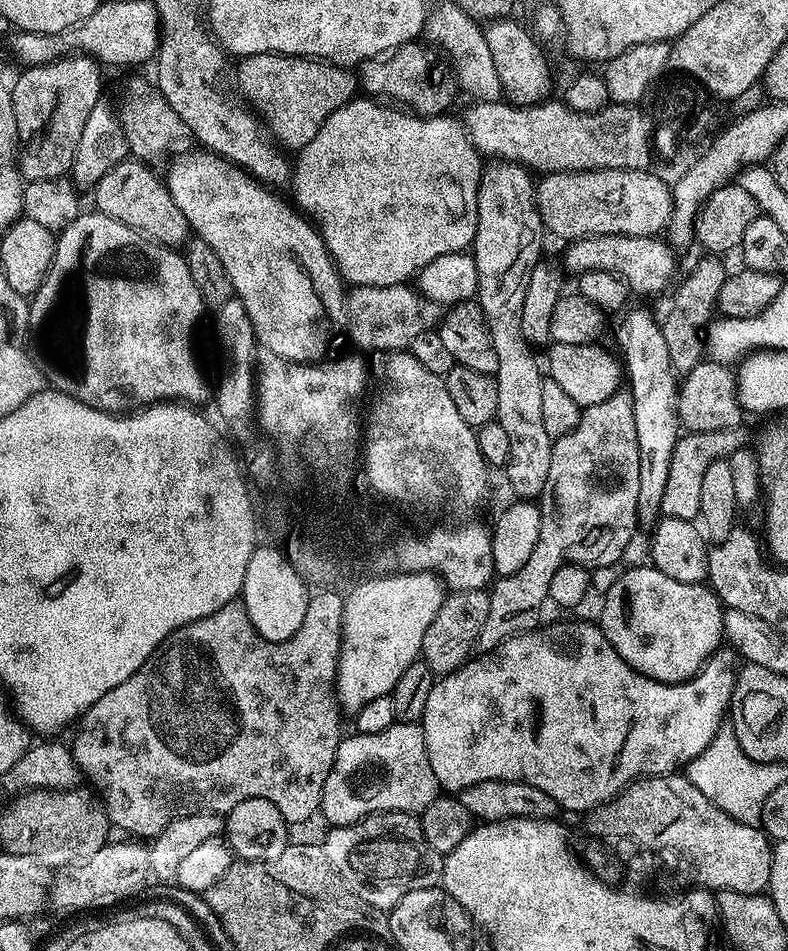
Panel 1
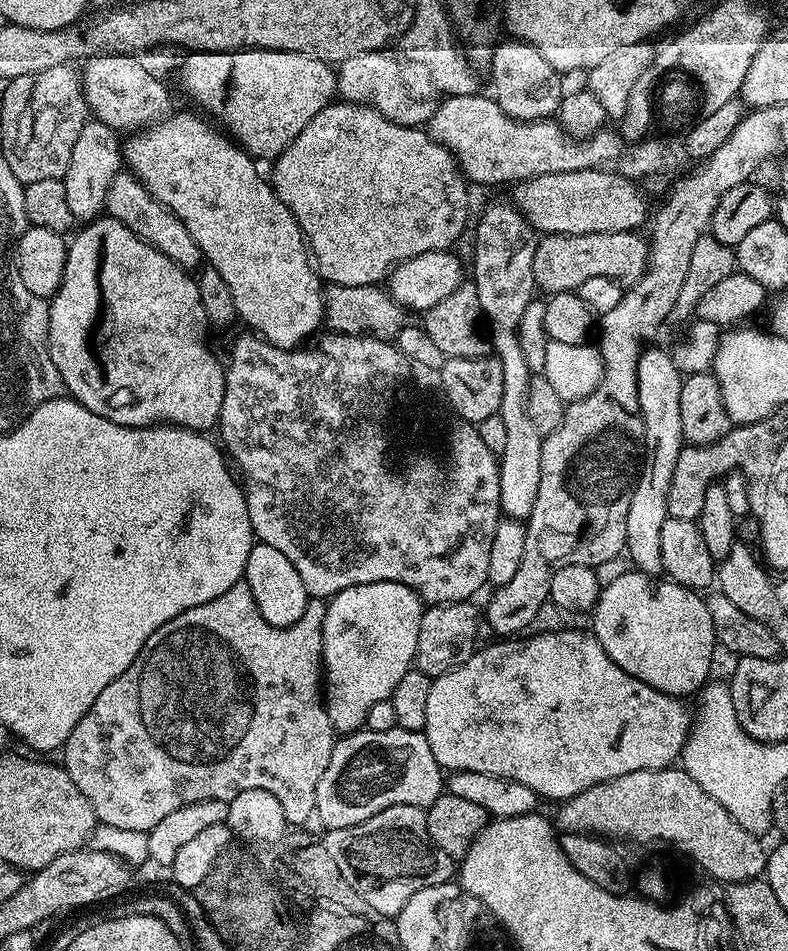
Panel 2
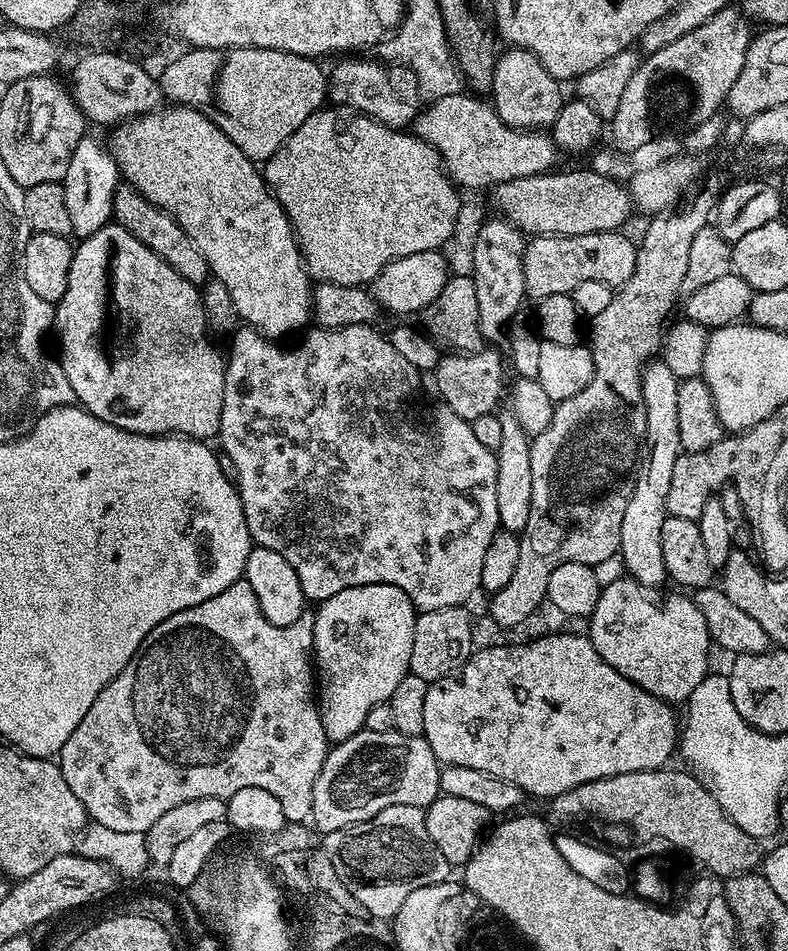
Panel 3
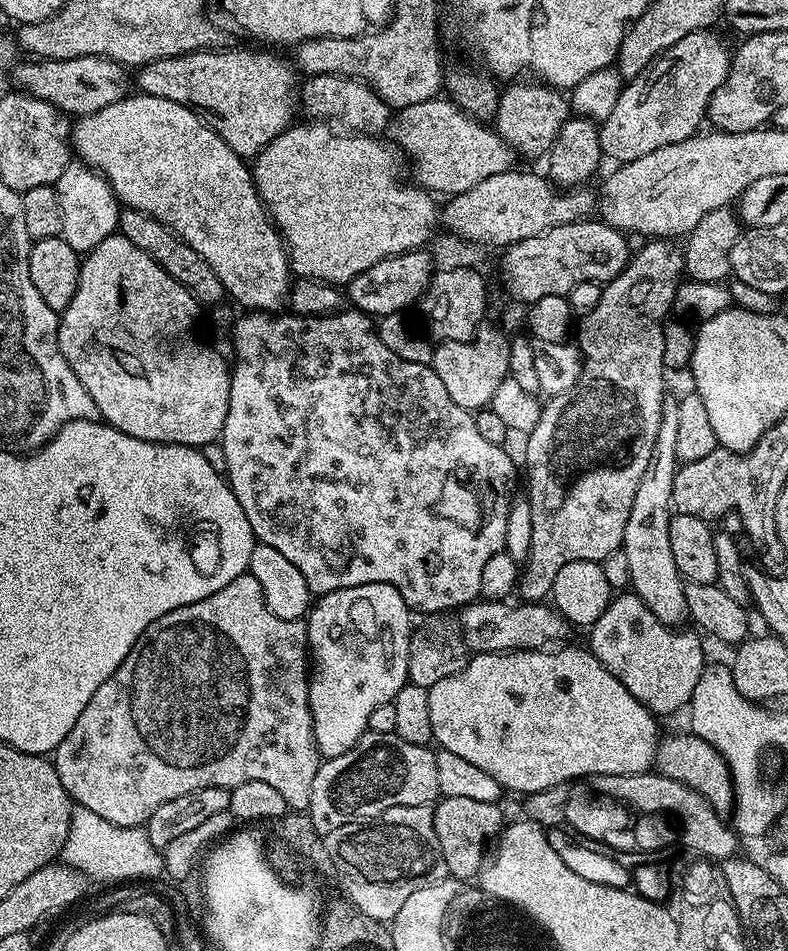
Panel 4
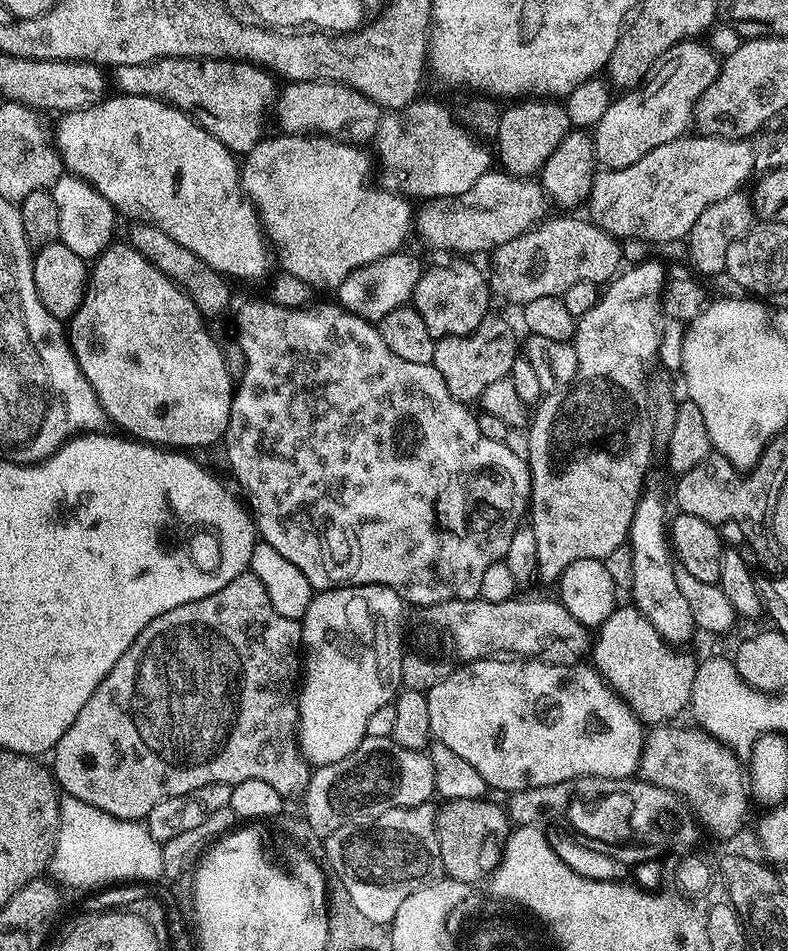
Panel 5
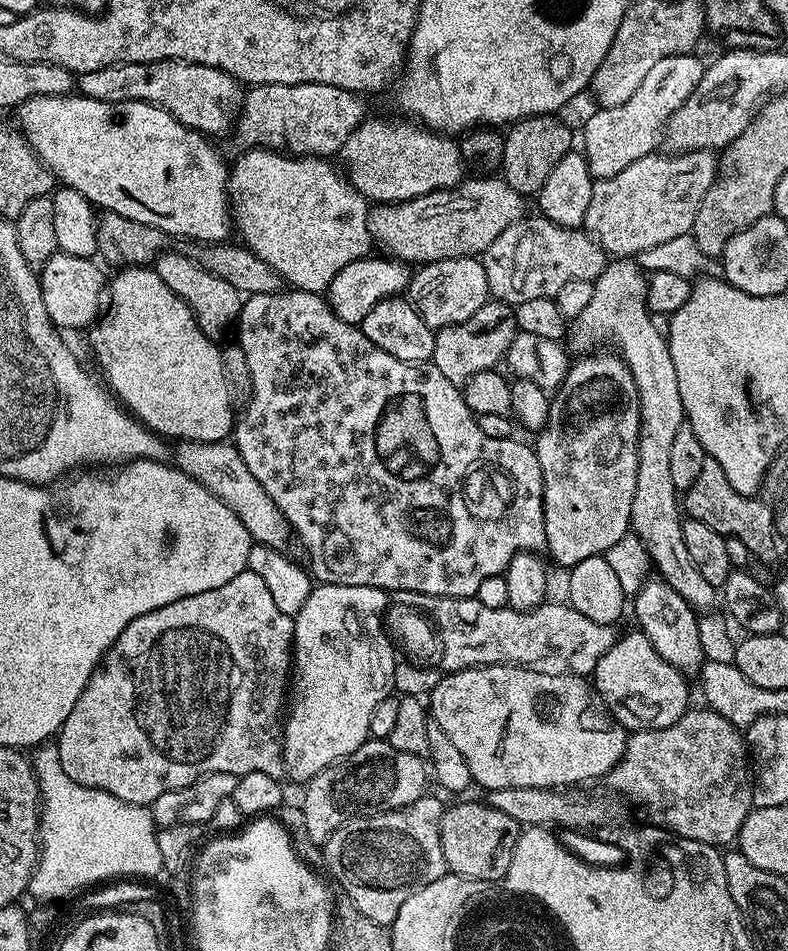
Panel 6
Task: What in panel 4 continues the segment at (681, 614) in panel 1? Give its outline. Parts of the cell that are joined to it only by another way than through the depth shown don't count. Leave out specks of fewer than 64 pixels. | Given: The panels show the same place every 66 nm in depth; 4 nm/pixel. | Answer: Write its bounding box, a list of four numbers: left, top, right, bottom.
[590,594,706,718]

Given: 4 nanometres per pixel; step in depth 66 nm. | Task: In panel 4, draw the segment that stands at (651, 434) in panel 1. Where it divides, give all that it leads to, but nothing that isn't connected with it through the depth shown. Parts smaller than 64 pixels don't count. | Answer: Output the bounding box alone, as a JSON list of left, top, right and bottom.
[622,407,689,626]

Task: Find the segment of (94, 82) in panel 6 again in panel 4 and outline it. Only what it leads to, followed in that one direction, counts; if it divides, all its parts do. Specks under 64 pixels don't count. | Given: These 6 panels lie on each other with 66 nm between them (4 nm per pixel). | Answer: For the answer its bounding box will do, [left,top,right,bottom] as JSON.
[136,48,297,158]

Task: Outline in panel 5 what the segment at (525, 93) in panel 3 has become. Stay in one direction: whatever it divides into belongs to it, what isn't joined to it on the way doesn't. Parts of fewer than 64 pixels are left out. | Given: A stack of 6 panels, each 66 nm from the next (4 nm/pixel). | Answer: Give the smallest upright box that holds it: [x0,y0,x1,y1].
[494,98,573,177]

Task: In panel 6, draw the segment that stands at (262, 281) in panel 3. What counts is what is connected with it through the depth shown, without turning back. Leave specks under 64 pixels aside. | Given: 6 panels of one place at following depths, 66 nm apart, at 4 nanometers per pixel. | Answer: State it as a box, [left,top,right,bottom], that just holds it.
[19,94,230,245]

